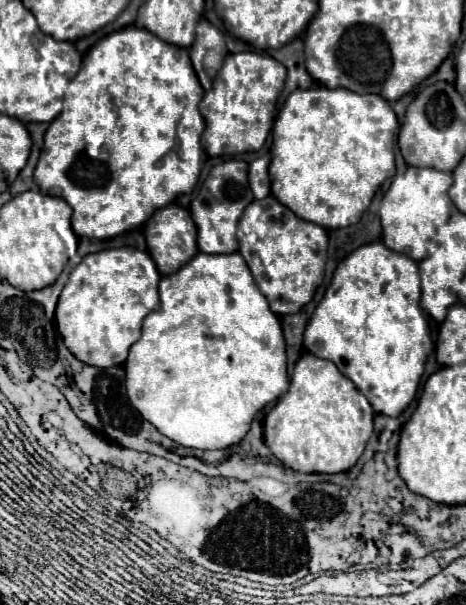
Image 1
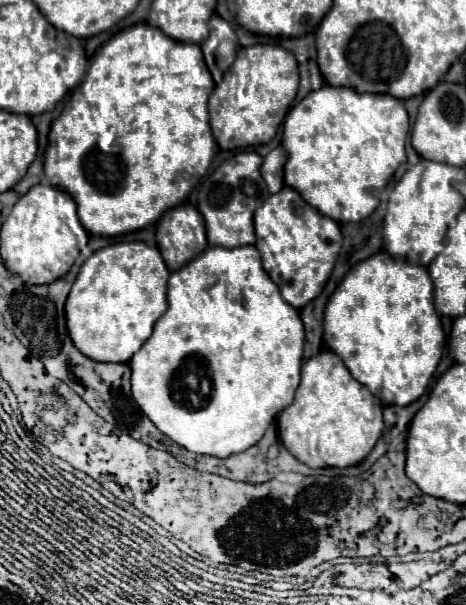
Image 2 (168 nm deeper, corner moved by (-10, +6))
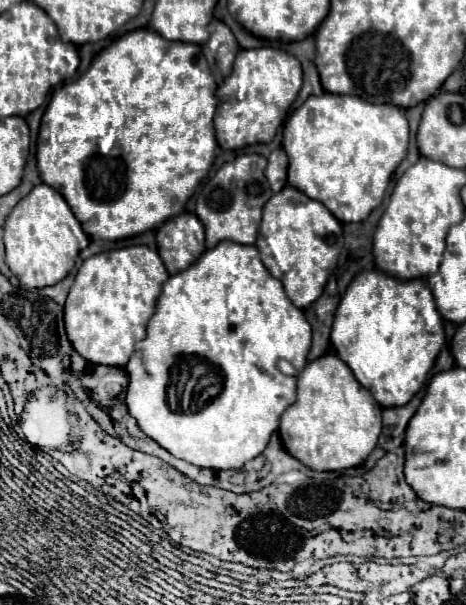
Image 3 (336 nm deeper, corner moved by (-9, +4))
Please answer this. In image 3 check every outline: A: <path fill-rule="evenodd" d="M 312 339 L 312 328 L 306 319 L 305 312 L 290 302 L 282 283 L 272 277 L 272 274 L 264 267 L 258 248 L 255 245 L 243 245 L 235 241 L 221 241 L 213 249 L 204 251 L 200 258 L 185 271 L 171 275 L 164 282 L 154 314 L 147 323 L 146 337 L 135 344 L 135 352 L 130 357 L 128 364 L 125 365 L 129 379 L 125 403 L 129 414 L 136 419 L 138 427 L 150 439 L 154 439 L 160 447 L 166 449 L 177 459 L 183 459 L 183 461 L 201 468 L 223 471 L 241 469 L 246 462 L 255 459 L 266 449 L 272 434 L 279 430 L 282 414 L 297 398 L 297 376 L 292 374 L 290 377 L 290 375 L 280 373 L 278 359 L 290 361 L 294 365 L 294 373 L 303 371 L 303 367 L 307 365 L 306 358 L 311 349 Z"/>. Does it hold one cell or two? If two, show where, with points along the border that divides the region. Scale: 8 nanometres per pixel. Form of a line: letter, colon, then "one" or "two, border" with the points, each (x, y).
A: one

